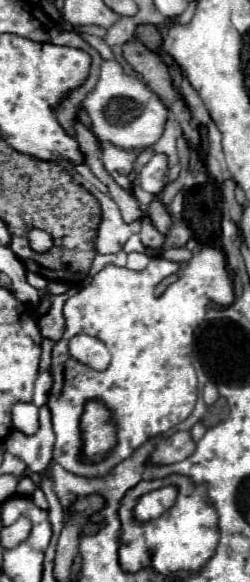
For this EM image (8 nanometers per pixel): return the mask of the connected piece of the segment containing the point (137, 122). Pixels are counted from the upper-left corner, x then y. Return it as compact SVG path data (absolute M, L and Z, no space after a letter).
M103 61L97 87L87 95L85 109L93 123L93 133L99 141L109 141L119 149L145 149L157 143L165 131L169 109L133 75L127 75L117 61Z

